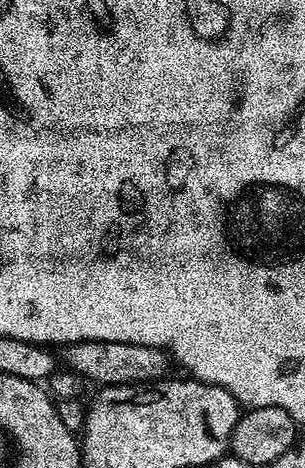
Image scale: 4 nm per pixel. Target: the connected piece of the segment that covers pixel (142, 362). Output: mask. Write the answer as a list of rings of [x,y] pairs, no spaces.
[[[81,341],[80,343],[68,343],[62,348],[63,359],[61,355],[61,363],[68,371],[76,371],[81,378],[88,384],[99,383],[100,388],[116,387],[117,385],[129,385],[130,383],[156,383],[159,379],[168,378],[170,367],[173,367],[173,360],[166,351],[162,351],[160,347],[150,347],[149,345],[129,345],[128,343],[122,343],[121,341]]]

